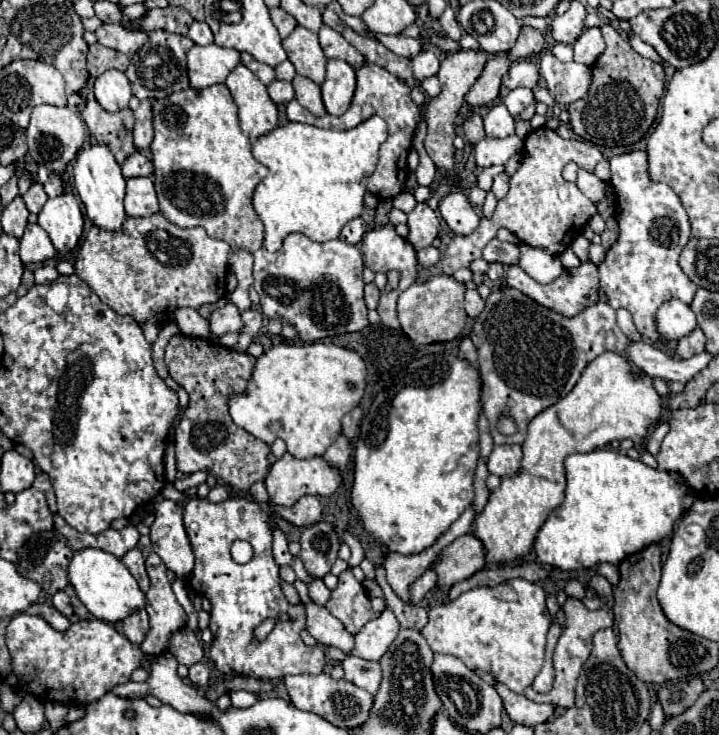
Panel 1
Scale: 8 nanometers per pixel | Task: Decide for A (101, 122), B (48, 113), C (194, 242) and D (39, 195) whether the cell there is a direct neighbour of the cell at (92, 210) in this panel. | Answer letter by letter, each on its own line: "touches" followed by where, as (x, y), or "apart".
A: touches (109, 151)
B: touches (77, 153)
C: touches (110, 231)
D: apart

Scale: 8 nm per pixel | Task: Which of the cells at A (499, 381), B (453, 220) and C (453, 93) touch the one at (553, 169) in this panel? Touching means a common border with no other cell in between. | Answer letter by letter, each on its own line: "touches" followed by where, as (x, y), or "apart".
A: apart
B: touches (471, 232)
C: apart

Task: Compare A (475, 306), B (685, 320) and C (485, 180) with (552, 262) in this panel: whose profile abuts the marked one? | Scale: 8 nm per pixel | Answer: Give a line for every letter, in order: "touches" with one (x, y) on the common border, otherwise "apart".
A: apart
B: apart
C: apart

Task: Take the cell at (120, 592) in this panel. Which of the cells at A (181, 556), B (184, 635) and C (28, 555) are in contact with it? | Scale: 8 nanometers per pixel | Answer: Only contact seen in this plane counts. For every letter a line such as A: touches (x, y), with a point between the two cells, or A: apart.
A: apart
B: apart
C: touches (67, 567)

